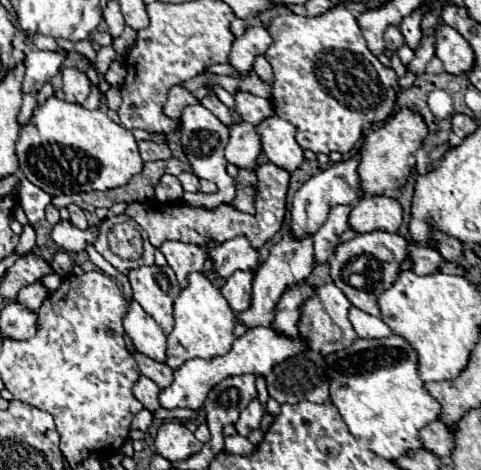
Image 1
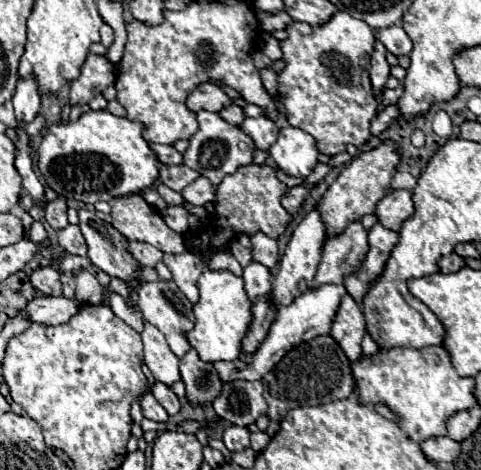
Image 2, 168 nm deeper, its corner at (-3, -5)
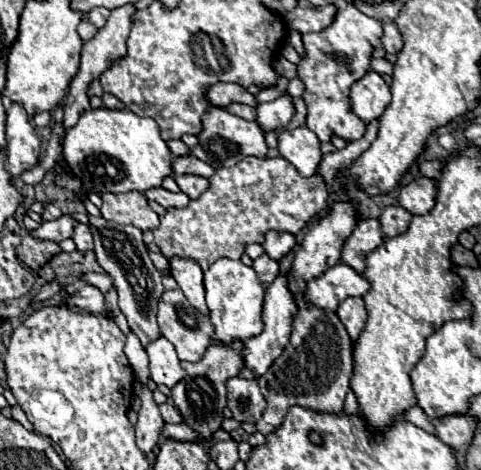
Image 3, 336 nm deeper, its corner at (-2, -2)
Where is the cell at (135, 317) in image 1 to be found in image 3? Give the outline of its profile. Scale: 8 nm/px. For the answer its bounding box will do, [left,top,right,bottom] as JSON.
[145,336,185,388]

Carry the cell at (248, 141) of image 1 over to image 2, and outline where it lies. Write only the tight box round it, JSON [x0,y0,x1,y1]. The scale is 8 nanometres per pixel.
[240,115,280,151]

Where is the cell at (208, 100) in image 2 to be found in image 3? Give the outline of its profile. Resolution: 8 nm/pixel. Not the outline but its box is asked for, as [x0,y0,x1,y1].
[205,82,257,106]

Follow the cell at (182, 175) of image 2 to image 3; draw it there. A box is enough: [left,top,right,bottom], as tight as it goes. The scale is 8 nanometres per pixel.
[173,156,213,176]

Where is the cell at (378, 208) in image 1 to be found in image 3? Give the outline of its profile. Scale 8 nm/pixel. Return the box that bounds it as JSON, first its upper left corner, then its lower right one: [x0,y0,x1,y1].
[397,178,437,214]

